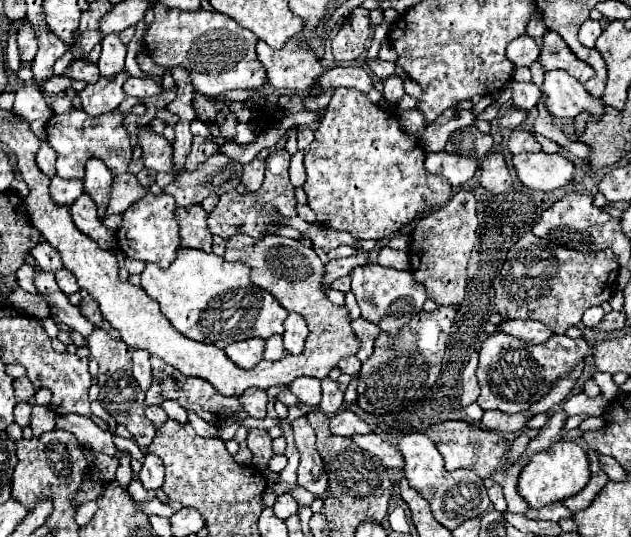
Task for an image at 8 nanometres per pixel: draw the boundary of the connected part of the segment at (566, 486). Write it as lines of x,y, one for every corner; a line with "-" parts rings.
559,441
549,451
543,451
535,455
521,471
519,475
519,493
529,501
531,507
541,509
555,501
565,501
573,495
577,495
585,485
589,483
589,459
587,453
571,443
571,441

